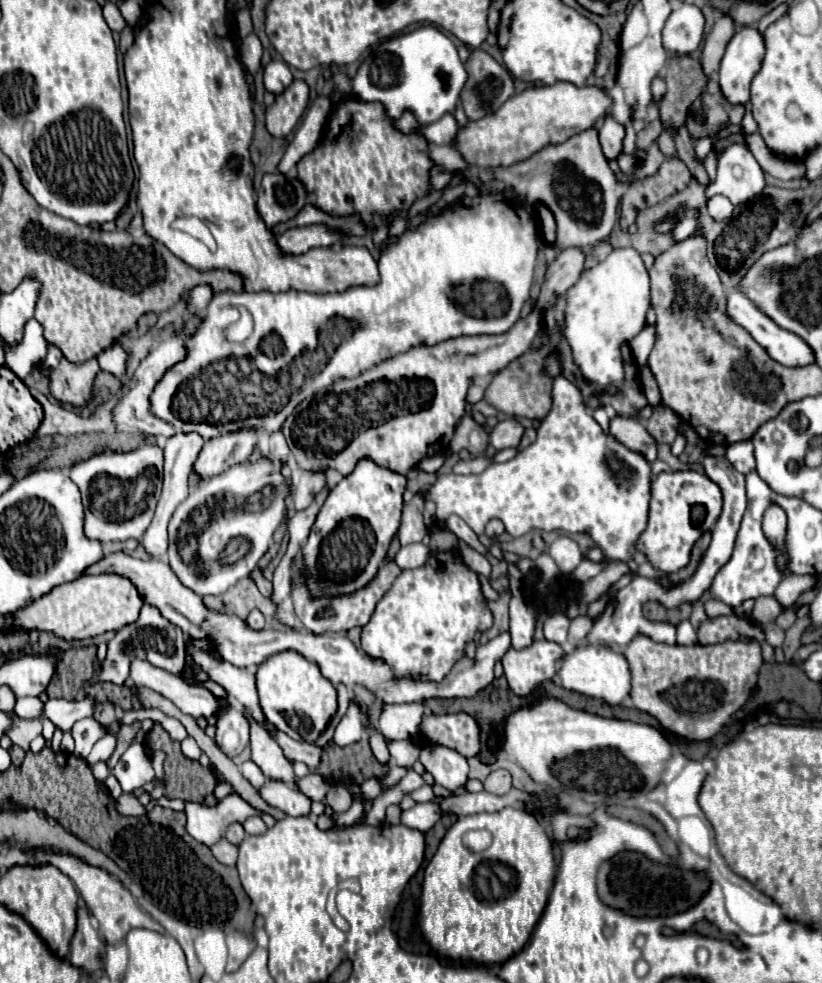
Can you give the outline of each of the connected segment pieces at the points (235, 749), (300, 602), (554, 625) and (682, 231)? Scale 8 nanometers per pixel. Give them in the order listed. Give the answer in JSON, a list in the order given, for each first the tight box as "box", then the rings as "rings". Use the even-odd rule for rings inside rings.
[{"box":[216,706,250,758],"rings":[[[230,706],[230,710],[226,710],[220,716],[216,726],[218,726],[218,730],[216,730],[218,748],[230,758],[238,756],[250,740],[248,738],[248,720],[244,718],[242,710]]]},{"box":[290,556,400,636],"rings":[[[296,556],[292,560],[292,568],[294,568],[294,574],[292,574],[292,592],[290,592],[290,598],[292,598],[292,604],[294,604],[294,612],[300,620],[300,624],[316,634],[316,636],[322,636],[322,634],[328,634],[328,636],[344,636],[350,628],[356,628],[356,626],[366,626],[368,620],[372,618],[374,610],[376,610],[376,604],[386,596],[386,592],[390,590],[392,582],[400,576],[400,568],[396,562],[382,562],[380,568],[378,568],[378,574],[374,576],[374,580],[370,584],[366,584],[364,588],[352,592],[352,594],[344,594],[344,596],[314,596],[310,594],[310,590],[306,588],[306,580],[304,580],[304,574],[302,574],[302,558]]]},{"box":[542,614,570,644],"rings":[[[550,614],[550,616],[546,616],[546,620],[542,624],[544,638],[550,642],[556,642],[556,644],[564,644],[566,636],[568,636],[568,626],[570,626],[570,620],[564,614]]]},{"box":[673,209,699,243],"rings":[[[690,209],[687,211],[684,219],[677,225],[673,231],[673,238],[676,243],[688,240],[690,236],[694,236],[694,232],[699,223],[699,210]]]}]

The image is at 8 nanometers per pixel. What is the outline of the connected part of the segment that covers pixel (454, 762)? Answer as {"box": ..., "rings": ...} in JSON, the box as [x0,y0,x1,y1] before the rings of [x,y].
{"box":[420,746,468,790],"rings":[[[426,746],[420,752],[420,762],[434,776],[434,782],[448,790],[460,788],[468,780],[466,758],[448,746]]]}

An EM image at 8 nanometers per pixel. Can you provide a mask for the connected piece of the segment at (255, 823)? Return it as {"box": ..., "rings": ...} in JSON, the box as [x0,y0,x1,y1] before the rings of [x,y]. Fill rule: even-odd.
{"box":[244,816,266,834],"rings":[[[252,816],[252,818],[248,818],[244,822],[244,830],[246,830],[246,834],[264,834],[266,832],[266,824],[262,822],[262,818]]]}

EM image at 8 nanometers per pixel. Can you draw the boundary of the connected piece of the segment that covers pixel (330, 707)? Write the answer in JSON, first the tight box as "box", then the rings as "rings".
{"box":[256,650,338,742],"rings":[[[284,650],[264,660],[256,672],[256,688],[268,722],[298,742],[318,740],[338,710],[336,686],[322,676],[316,662],[306,660],[296,650]]]}

